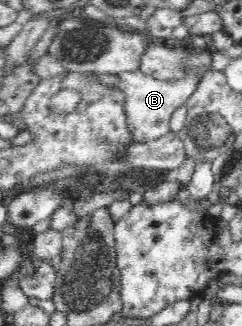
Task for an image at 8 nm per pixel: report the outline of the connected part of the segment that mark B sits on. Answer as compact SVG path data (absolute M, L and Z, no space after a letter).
M140 68L136 72L121 72L118 75L118 79L120 79L118 89L124 97L125 123L133 140L146 142L168 134L171 131L172 114L192 96L201 76L202 74L190 74L184 80L168 82L168 80L156 80L148 74L144 74Z

